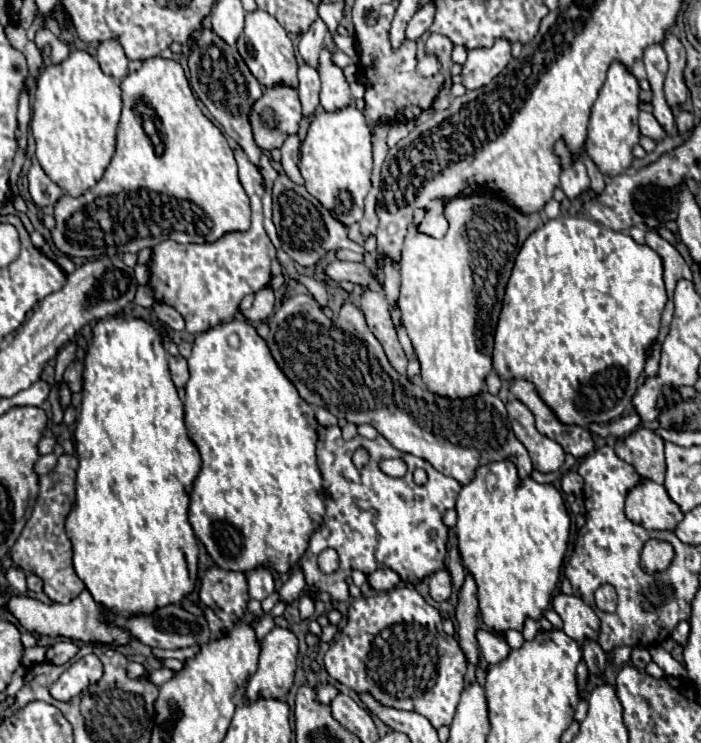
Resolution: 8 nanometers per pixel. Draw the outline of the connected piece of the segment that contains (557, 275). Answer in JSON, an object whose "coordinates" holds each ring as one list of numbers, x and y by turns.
{"coordinates":[[567,217,567,219,551,219,537,231,533,231,527,241,523,243,513,273,507,283,505,299,503,299,503,309,499,315,497,331,495,331,495,349,493,349,493,367,499,373,501,379,513,379,521,377,527,379,535,385,537,393,541,399,555,411,555,415,567,423,567,425,581,425,587,427,589,423,609,423,625,413,629,407,635,391,637,391,637,381,643,375,645,361,647,361,647,349,655,343,659,335,659,323,661,323,661,313,667,303,667,291,663,283,663,261,659,253,655,253,649,245,635,243,629,235,621,231,613,231,607,227,601,227,599,223,585,219,585,217]]}

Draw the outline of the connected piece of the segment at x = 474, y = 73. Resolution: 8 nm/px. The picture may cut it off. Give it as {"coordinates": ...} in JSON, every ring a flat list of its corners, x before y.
{"coordinates":[[499,39,489,49,471,51,461,71,465,89,481,89,491,83,511,61,511,45,505,39]]}

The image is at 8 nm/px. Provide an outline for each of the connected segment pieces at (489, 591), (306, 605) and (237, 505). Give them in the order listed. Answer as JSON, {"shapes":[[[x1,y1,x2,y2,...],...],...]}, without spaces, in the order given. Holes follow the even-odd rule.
{"shapes":[[[505,459,477,467,471,483,461,487,455,511,459,555,465,571,477,583,477,601,483,623,491,631,521,631,525,617,539,619,543,615,557,581,560,581,571,525,561,493,549,483,541,485,529,477,521,481,517,467]],[[305,592,298,601,298,609,302,620,309,619,315,612,315,602]],[[231,319,225,323,219,323,217,327,211,327,203,333,199,333,195,337,193,343,193,353,189,357,189,381,185,385,185,421,189,427,189,435,195,441,203,465,199,475,193,481,193,489,191,489,191,501,189,501,189,521,191,527,195,531,195,535,203,541,207,553,211,555,211,559,227,569,227,571,249,571,261,565,267,565,279,573,287,573,293,565,299,563,301,555,307,549,309,537,311,533,321,525,323,515,325,515,325,493,323,493,323,479,319,475,317,469,317,455,315,455,315,445,317,445,317,419,315,413,311,409,311,405,299,395,299,391,295,389,295,385,283,375,283,371,279,369,279,365,275,363,267,341,257,333,257,329,249,323,249,321,241,321,241,319],[231,335,237,335,239,345,233,347,229,343]]]}

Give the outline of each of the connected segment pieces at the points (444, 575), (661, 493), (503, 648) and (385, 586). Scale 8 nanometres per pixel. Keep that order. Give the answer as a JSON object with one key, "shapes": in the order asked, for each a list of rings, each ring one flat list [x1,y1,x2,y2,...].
{"shapes":[[[445,569,435,571,431,575,431,579,429,579,429,595,431,595,431,599,441,603,441,601,447,601,451,593,453,593,453,585,451,585,449,571,445,571]],[[639,481,625,499,625,515,629,521,643,525,645,529,669,529,673,531,683,519,679,507,669,499,663,485,653,481]],[[477,629,477,643,487,663,499,663,499,659,503,659,503,655,509,651,509,645,505,641,497,639,491,631,485,629]],[[379,569,369,575,369,583,377,591,389,591,401,583,401,577,391,569]]]}

